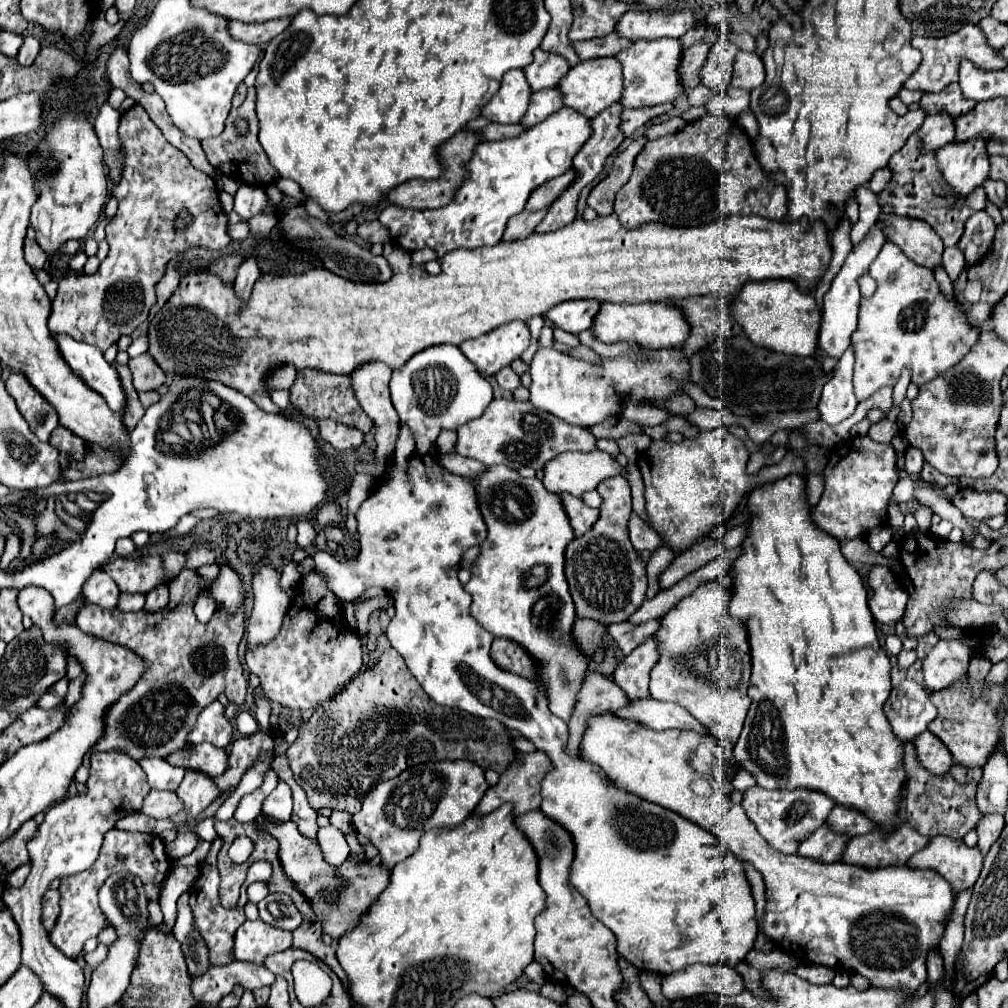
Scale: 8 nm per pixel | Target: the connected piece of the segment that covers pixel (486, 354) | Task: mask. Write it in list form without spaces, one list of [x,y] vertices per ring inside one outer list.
[[[513,321],[491,333],[463,341],[461,353],[475,365],[481,375],[495,375],[529,347],[529,333],[523,321]]]

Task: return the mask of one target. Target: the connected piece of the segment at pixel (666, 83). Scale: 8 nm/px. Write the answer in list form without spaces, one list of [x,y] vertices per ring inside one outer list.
[[[659,39],[659,41],[645,41],[645,43],[635,41],[627,49],[619,51],[615,59],[623,67],[623,93],[619,103],[625,109],[669,103],[687,93],[683,85],[679,85],[679,41],[677,39]]]

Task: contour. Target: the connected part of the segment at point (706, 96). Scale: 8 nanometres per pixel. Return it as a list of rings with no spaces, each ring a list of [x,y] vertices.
[[[697,85],[695,89],[691,89],[691,93],[687,93],[687,99],[693,107],[703,107],[711,97],[713,97],[713,93],[703,85]]]

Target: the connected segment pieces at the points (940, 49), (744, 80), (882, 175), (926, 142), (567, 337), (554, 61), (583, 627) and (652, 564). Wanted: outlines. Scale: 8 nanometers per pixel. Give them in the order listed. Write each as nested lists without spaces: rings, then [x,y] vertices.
[[[965,25],[963,29],[947,35],[947,37],[913,37],[911,45],[915,49],[919,49],[923,53],[923,63],[919,65],[919,69],[911,75],[911,79],[907,79],[905,89],[919,89],[921,93],[939,93],[941,89],[949,87],[951,83],[959,81],[959,63],[963,59],[971,61],[977,69],[983,71],[997,71],[1003,69],[1007,63],[997,55],[995,49],[991,49],[985,41],[983,41],[983,33],[977,25]]]
[[[739,51],[734,60],[733,75],[728,88],[755,89],[761,87],[765,81],[765,67],[761,57],[755,53]]]
[[[885,167],[885,169],[879,169],[879,171],[873,173],[871,183],[869,183],[869,189],[871,189],[875,195],[879,195],[879,193],[887,187],[889,181],[891,181],[891,171],[889,171],[887,167]]]
[[[927,115],[919,127],[921,153],[929,153],[929,151],[935,151],[935,149],[947,145],[953,135],[955,135],[955,125],[953,125],[951,117]]]
[[[554,329],[554,338],[559,343],[565,344],[569,347],[576,347],[580,344],[580,341],[576,335],[567,333],[561,329]]]
[[[535,49],[533,57],[535,57],[533,63],[523,67],[523,73],[531,91],[555,87],[559,79],[569,71],[567,61],[563,61],[561,57],[555,57],[553,53],[543,53],[541,49]]]
[[[577,617],[577,621],[575,621],[575,641],[579,641],[579,645],[583,645],[583,653],[587,653],[587,657],[591,657],[593,651],[599,647],[603,635],[605,635],[605,625]]]
[[[661,547],[657,549],[651,559],[647,561],[647,575],[649,575],[649,589],[647,589],[647,599],[651,599],[655,595],[655,577],[659,577],[659,573],[675,559],[675,551],[669,547]]]

